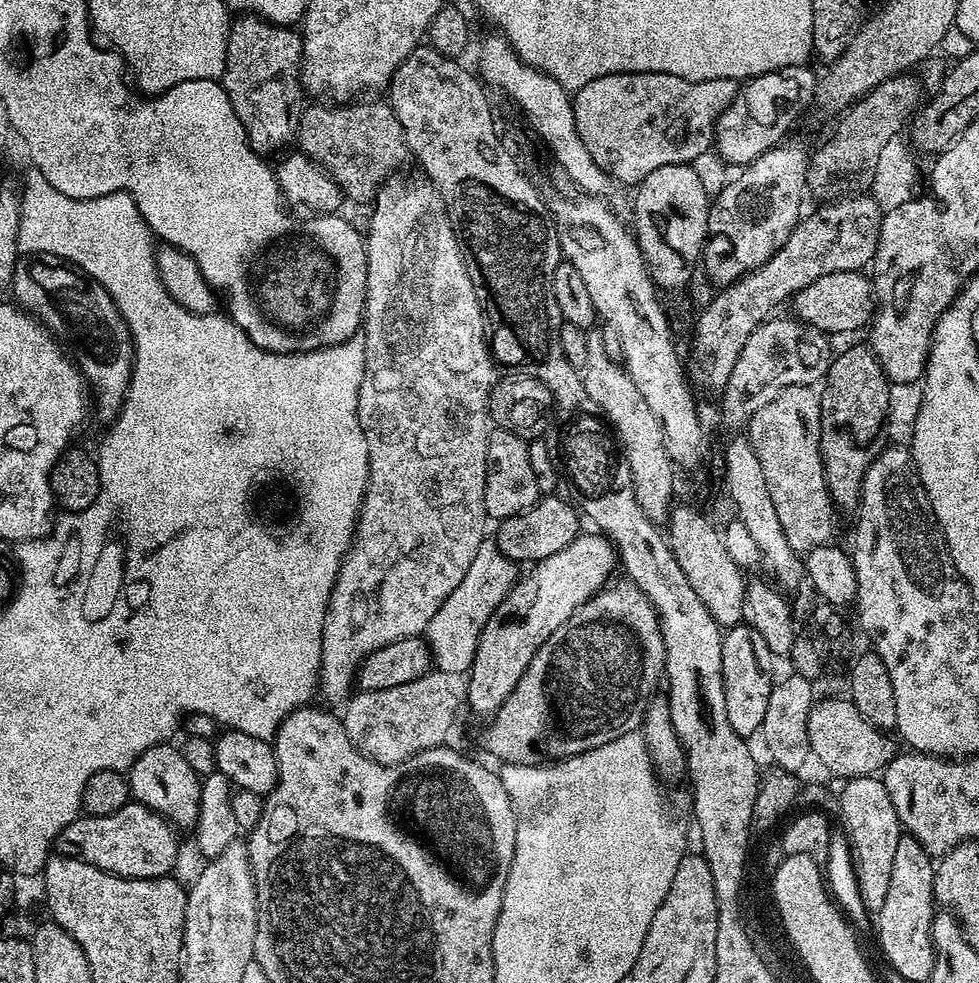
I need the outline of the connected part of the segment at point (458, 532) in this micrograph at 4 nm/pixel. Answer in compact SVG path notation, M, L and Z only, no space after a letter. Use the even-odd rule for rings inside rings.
M392 178L387 182L381 184L379 192L376 194L376 199L371 205L372 221L368 224L368 232L366 228L366 247L368 249L368 265L366 266L366 302L364 303L364 314L362 317L362 339L364 342L364 373L362 374L362 386L358 390L358 422L362 426L362 434L366 434L366 446L368 447L368 485L364 491L364 501L360 506L360 514L356 518L356 534L352 538L352 545L348 548L348 552L344 555L344 561L340 563L340 569L336 575L334 582L334 590L330 594L330 602L326 610L326 618L322 626L322 662L320 663L320 679L318 681L318 692L322 697L325 696L328 700L340 700L339 702L347 701L348 697L353 695L354 685L356 684L356 670L360 667L366 657L371 652L378 650L382 646L390 646L390 642L398 642L407 636L420 636L427 633L428 623L434 618L434 614L438 614L438 610L450 598L450 594L454 594L454 590L458 586L458 582L462 582L462 578L466 578L466 570L470 570L470 562L474 562L474 558L478 554L478 550L486 542L484 536L484 527L490 524L490 518L484 509L484 483L486 482L486 446L488 445L488 433L490 431L490 413L488 410L488 395L492 393L492 385L498 379L498 368L494 363L490 351L490 340L486 335L486 316L480 313L480 300L482 304L482 296L478 291L477 281L470 278L468 267L464 261L464 253L460 246L460 240L456 237L456 232L452 229L452 223L448 217L446 206L442 202L442 198L438 194L438 190L427 179L419 178L420 180L396 180L400 178Z

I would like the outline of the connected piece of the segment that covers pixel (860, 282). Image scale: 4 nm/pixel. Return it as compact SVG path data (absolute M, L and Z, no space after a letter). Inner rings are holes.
M863 271L835 272L822 274L822 278L814 278L810 286L798 290L791 297L790 305L795 319L802 320L819 332L856 332L867 329L871 325L874 315L874 297L872 295L872 281Z

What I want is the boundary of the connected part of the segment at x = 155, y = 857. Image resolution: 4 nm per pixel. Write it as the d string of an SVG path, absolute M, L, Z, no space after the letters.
M129 802L114 814L105 816L89 816L81 814L74 822L70 822L56 835L55 851L62 856L78 858L90 866L100 868L111 876L125 876L131 880L153 880L159 876L169 875L176 864L176 855L180 852L180 844L176 841L177 829L169 824L145 804Z

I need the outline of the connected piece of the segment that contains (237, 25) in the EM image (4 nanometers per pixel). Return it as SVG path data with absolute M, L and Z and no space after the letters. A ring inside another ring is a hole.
M255 14L237 15L230 24L226 66L222 77L223 86L230 98L230 106L234 106L234 114L246 118L246 123L250 126L266 122L266 114L290 114L300 117L306 107L306 93L302 87L303 59L304 42L299 31L283 24L272 24Z

